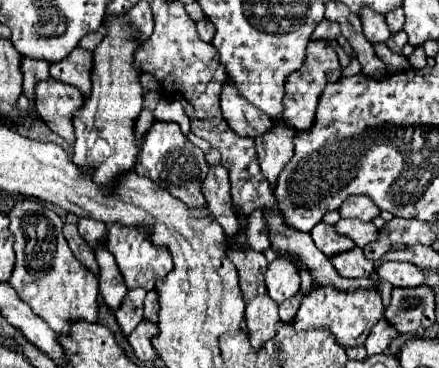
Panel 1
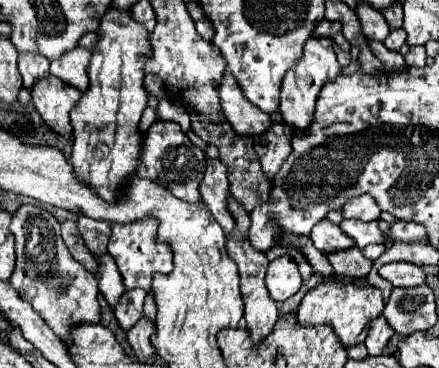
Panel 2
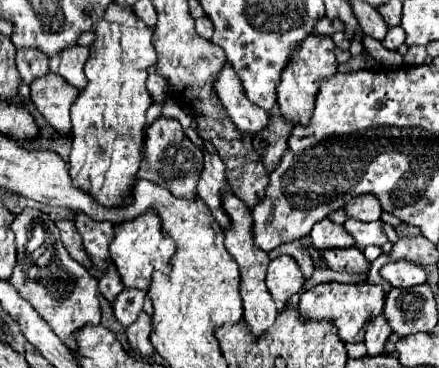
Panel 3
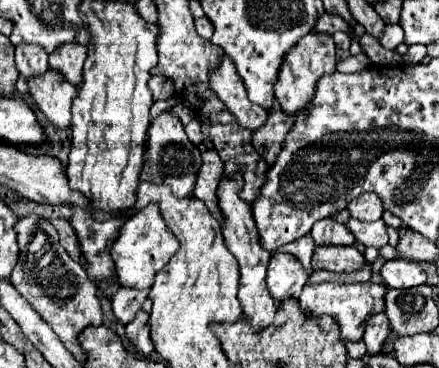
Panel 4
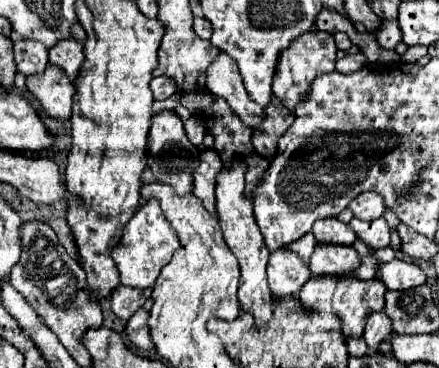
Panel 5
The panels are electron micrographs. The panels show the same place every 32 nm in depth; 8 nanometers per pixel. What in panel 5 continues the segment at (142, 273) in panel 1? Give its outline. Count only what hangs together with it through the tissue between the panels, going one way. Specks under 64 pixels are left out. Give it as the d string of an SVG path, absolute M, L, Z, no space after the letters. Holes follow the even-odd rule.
M156 200L146 202L134 214L134 218L124 226L122 238L112 250L112 258L120 272L120 284L132 286L132 288L150 288L156 280L156 274L160 274L160 270L168 264L168 260L178 248L180 248L180 242L174 236L168 220L164 220L160 204L156 204Z

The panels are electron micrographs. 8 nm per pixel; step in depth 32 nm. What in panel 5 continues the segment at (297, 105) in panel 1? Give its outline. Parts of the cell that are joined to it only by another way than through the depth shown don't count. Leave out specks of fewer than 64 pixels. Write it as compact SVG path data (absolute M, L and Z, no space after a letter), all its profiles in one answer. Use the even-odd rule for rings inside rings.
M312 30L300 36L300 40L294 40L292 48L286 48L280 56L280 68L276 68L276 80L272 84L274 96L280 100L284 108L294 112L296 106L302 102L304 94L312 88L312 82L322 74L334 72L334 64L336 64L336 46L332 34Z

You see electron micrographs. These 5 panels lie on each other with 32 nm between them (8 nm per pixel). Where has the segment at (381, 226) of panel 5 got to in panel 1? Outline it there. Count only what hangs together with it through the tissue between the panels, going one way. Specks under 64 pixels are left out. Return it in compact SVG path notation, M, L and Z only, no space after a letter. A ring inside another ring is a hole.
M340 220L338 224L334 224L336 232L340 236L346 236L350 240L354 240L360 248L364 248L364 244L372 242L376 238L376 226L372 222L362 222L362 220Z

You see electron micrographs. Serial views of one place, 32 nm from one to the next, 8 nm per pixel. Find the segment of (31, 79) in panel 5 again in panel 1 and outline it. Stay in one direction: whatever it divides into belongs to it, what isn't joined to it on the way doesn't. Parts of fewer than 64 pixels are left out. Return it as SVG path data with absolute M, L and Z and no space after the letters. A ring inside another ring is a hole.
M44 80L36 86L36 110L52 132L62 136L70 146L74 144L72 114L80 110L84 96L80 90L58 80Z

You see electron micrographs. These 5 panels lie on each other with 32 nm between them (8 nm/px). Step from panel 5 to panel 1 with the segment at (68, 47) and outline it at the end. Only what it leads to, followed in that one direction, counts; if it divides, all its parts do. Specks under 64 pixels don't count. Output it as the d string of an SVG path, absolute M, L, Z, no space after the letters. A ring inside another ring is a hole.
M76 48L64 60L50 66L50 76L64 84L76 86L84 96L92 92L92 52Z

